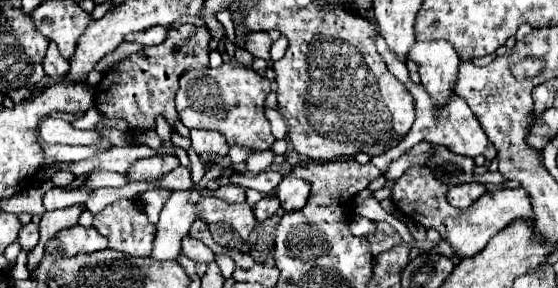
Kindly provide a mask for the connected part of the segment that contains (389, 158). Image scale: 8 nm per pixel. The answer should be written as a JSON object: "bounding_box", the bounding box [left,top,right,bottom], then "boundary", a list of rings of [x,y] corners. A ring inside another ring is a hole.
{"bounding_box":[371,36,497,172],"boundary":[[[377,36],[375,42],[377,42],[377,52],[379,52],[381,58],[385,60],[387,68],[391,70],[391,74],[397,76],[397,80],[403,82],[403,84],[409,88],[409,92],[411,92],[411,96],[413,96],[413,100],[415,100],[417,120],[415,120],[413,128],[409,130],[409,134],[407,134],[395,148],[391,148],[391,150],[387,150],[387,152],[383,152],[383,154],[379,154],[379,156],[371,156],[373,165],[377,166],[377,168],[383,172],[385,171],[385,166],[389,166],[389,162],[393,162],[393,158],[399,158],[399,156],[409,151],[415,144],[423,142],[423,140],[427,140],[427,142],[431,142],[431,144],[441,144],[441,146],[445,146],[445,148],[449,148],[451,152],[461,154],[461,156],[469,156],[469,158],[485,156],[487,162],[495,160],[497,150],[495,150],[493,142],[487,138],[487,134],[483,132],[479,120],[475,118],[475,114],[471,112],[471,108],[467,106],[465,100],[461,100],[459,96],[453,96],[453,102],[449,102],[449,106],[445,106],[445,110],[441,110],[441,114],[433,114],[433,102],[429,102],[429,94],[425,94],[425,88],[423,88],[421,84],[413,84],[413,82],[409,80],[407,66],[395,58],[395,54],[389,50],[389,46],[385,46],[385,40],[383,40],[381,36]]]}

